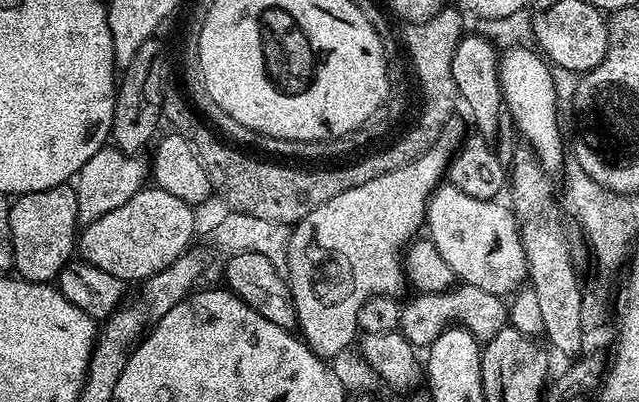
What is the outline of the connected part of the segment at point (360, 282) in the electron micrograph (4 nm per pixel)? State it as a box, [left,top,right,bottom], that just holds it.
[284,120,463,360]

